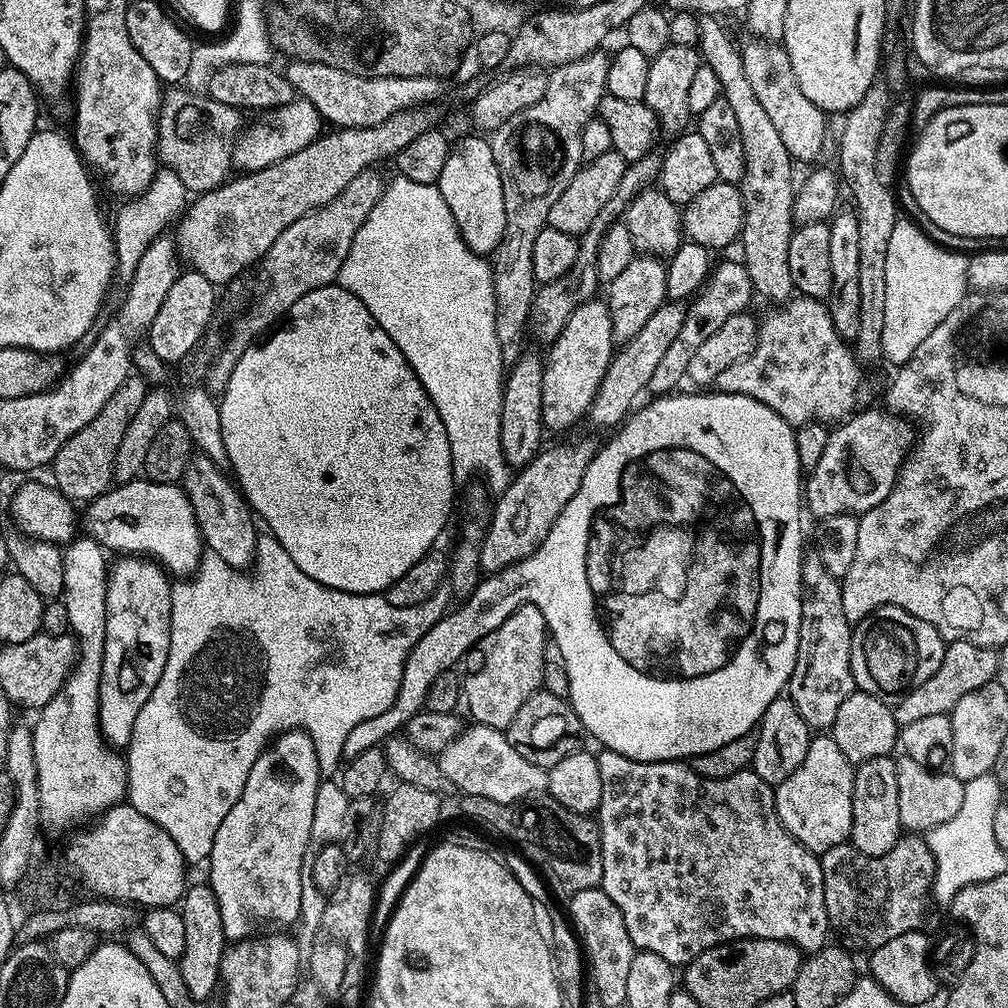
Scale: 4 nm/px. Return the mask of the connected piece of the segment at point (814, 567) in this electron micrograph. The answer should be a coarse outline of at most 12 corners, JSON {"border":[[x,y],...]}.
{"border":[[814,550],[786,695],[831,729],[856,688],[841,581]]}

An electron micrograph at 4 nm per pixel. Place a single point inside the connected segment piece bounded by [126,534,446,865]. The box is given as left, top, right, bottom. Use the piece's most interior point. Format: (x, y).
(323, 660)

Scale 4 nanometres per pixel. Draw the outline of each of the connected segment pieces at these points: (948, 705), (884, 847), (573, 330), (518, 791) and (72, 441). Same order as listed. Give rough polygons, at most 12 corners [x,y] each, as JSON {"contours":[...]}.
{"contours":[[[953,640],[922,686],[895,701],[897,725],[949,715],[993,683],[995,648]],[[896,760],[855,769],[851,844],[881,856],[900,841]],[[607,303],[579,304],[549,348],[545,429],[587,417],[612,365]],[[477,723],[438,754],[463,795],[499,804],[547,789],[501,729]],[[129,375],[52,459],[73,502],[114,484],[114,457],[147,379]]]}

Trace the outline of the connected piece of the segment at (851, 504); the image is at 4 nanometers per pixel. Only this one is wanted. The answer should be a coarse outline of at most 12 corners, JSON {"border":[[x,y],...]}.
{"border":[[876,408],[829,431],[807,473],[817,518],[890,494],[914,432]]}

